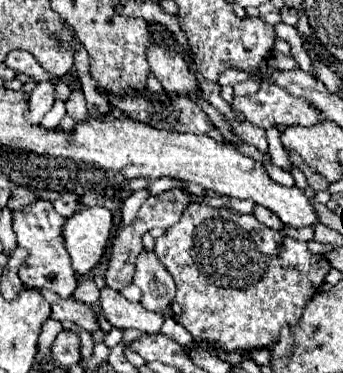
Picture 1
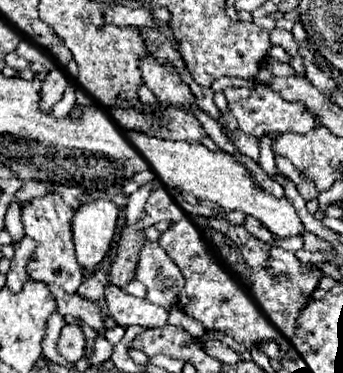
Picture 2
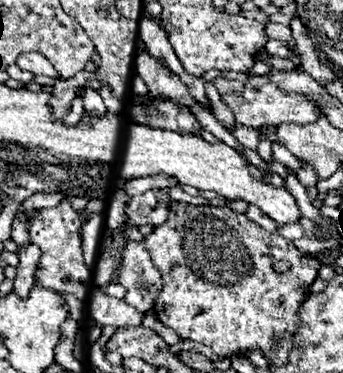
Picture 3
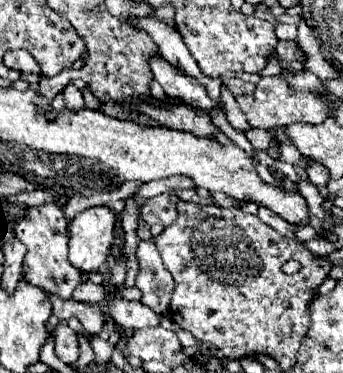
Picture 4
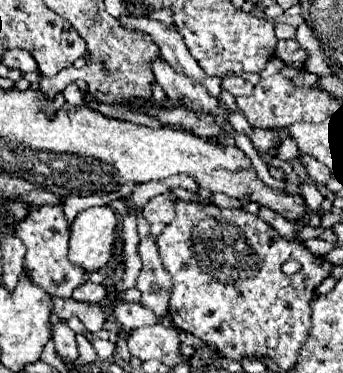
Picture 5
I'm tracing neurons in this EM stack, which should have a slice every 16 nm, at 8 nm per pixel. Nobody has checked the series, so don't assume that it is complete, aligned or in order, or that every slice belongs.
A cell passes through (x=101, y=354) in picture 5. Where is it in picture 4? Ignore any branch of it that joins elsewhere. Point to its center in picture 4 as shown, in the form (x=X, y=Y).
(x=103, y=350)

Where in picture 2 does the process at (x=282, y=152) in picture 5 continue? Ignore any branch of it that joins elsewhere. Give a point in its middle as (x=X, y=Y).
(x=286, y=168)

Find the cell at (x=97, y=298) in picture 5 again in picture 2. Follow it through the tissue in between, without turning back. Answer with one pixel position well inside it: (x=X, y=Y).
(x=94, y=290)

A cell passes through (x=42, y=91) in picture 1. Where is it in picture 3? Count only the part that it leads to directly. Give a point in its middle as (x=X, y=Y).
(x=64, y=93)

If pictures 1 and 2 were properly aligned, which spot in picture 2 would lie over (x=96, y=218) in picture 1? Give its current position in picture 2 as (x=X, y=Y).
(x=102, y=213)

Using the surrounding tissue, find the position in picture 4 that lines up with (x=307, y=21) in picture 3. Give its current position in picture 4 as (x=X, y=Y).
(x=312, y=22)

